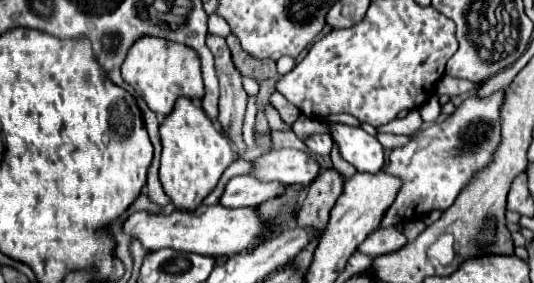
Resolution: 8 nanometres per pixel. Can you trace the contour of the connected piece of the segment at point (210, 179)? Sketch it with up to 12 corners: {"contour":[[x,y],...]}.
{"contour":[[192,100],[160,124],[160,182],[176,210],[194,212],[237,159]]}

